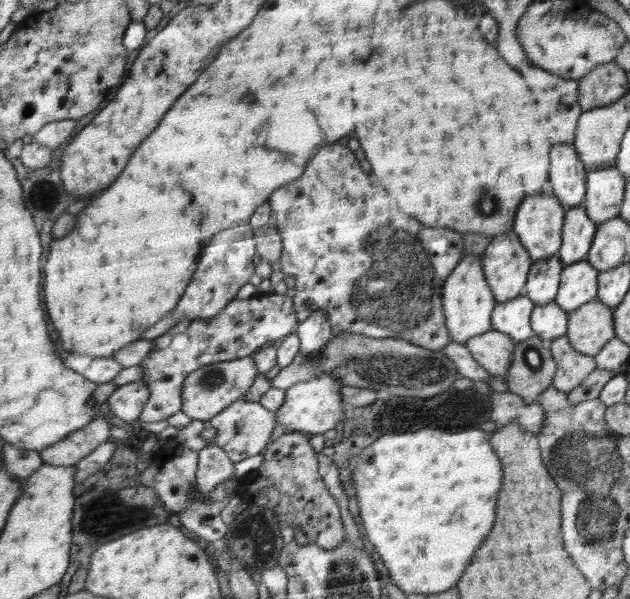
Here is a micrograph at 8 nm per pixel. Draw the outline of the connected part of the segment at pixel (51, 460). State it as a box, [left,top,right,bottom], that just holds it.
[41,417,113,466]

